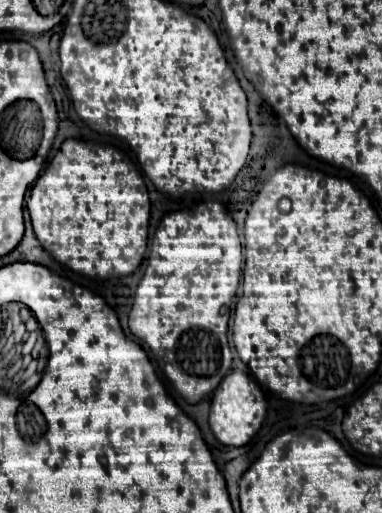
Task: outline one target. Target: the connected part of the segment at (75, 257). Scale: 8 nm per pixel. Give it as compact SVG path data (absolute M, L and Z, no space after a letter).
M66 140L44 174L30 190L28 212L32 228L46 252L70 270L86 276L112 278L132 274L146 254L151 200L138 166L120 150L81 140Z

